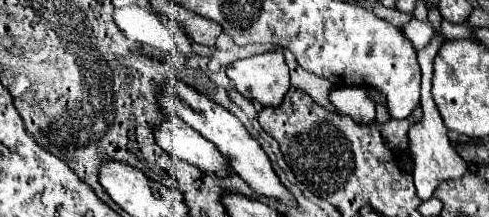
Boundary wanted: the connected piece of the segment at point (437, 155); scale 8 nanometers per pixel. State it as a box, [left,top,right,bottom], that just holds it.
[409,34,467,200]

